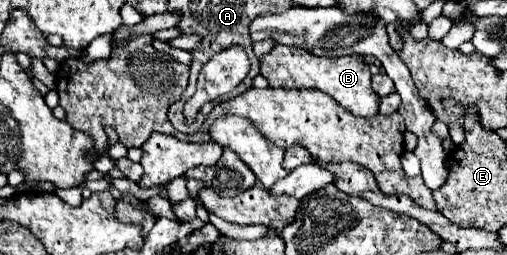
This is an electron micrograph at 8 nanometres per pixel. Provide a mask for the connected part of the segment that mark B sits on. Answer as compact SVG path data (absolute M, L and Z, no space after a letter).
M274 46L270 54L262 56L260 74L268 80L270 88L286 88L286 90L302 90L314 88L328 96L332 96L338 104L342 104L348 112L356 116L370 118L378 114L380 96L370 86L370 66L364 62L364 56L340 56L340 58L318 58L310 56L310 52L302 52L302 48Z

